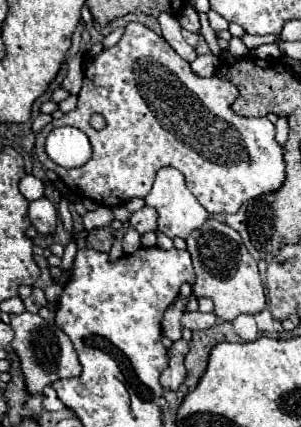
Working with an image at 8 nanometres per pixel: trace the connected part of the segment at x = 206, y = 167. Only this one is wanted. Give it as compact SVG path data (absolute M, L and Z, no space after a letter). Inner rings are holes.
M129 23L127 29L125 29L125 33L123 33L123 37L121 37L121 41L119 41L117 45L113 45L111 49L103 51L101 55L97 55L97 57L85 67L85 77L83 77L83 87L81 87L81 93L79 93L77 109L65 113L61 119L55 119L55 121L51 121L49 125L45 125L45 127L37 133L35 151L37 151L39 161L43 163L43 169L55 171L55 173L61 177L61 181L63 181L73 193L77 193L77 195L81 195L81 197L89 197L89 199L93 199L97 205L103 205L103 207L117 207L119 201L121 201L121 203L127 203L127 201L133 199L133 197L143 199L143 197L151 191L151 185L153 185L153 179L155 179L157 171L159 171L161 167L175 167L175 169L179 169L179 171L185 175L185 181L187 181L189 191L197 197L197 201L199 201L209 213L237 213L239 207L247 204L250 199L255 199L255 197L265 195L265 193L273 193L273 191L277 191L277 189L283 185L283 181L285 181L285 161L283 161L283 147L275 141L275 125L273 125L267 117L241 117L241 115L233 113L233 111L231 111L231 103L235 101L235 97L237 97L237 87L233 87L233 83L229 83L229 81L225 81L225 79L219 79L219 77L209 77L209 79L205 79L205 77L193 75L189 63L183 61L163 37L155 35L151 29L143 27L141 23ZM93 113L101 113L101 115L107 119L107 127L105 127L105 129L97 131L97 129L93 129L93 127L89 125L89 117L91 117ZM59 125L75 125L77 129L81 129L81 131L89 137L89 141L91 141L91 145L93 145L93 157L91 157L83 167L79 167L79 169L63 169L63 167L55 165L55 163L47 157L47 153L45 153L45 149L43 149L45 137L47 137L47 133L49 133L51 129L55 129L55 127L59 127Z

